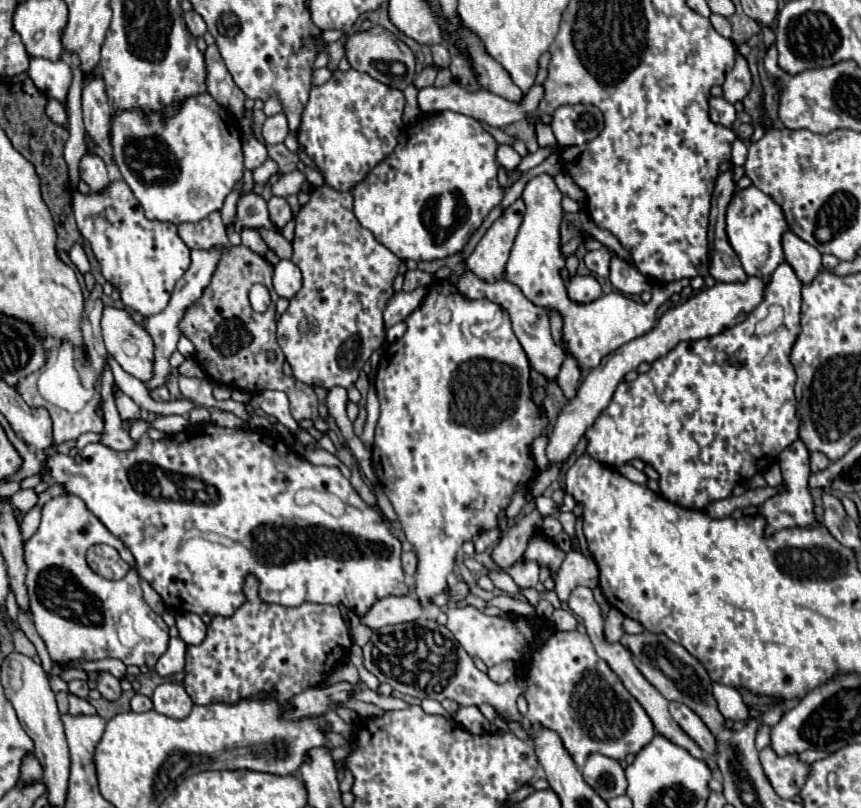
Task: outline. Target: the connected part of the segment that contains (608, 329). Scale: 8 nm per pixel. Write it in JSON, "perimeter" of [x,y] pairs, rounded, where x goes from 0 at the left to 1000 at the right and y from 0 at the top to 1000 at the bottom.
{"perimeter":[[[638,215],[621,218],[607,238],[607,250],[612,262],[603,280],[598,302],[593,307],[587,347],[603,354],[612,371],[633,384],[645,384],[654,396],[654,431],[670,446],[672,458],[686,458],[696,453],[698,443],[714,436],[719,428],[751,413],[761,403],[761,384],[765,376],[776,373],[784,363],[801,353],[801,345],[794,344],[778,350],[767,350],[758,355],[754,376],[742,376],[721,361],[707,361],[684,376],[670,376],[659,366],[656,349],[652,344],[652,334],[656,332],[656,317],[652,312],[649,282],[654,272],[652,260],[652,238],[645,223]]]}

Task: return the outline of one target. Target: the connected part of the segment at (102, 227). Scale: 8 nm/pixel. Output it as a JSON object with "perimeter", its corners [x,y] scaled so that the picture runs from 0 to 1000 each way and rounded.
{"perimeter":[[[136,223],[117,238],[85,240],[85,265],[89,282],[106,300],[110,319],[120,342],[141,361],[145,381],[173,394],[185,389],[199,366],[203,349],[217,337],[222,327],[220,307],[206,290],[206,280],[199,275],[171,272],[152,233]]]}

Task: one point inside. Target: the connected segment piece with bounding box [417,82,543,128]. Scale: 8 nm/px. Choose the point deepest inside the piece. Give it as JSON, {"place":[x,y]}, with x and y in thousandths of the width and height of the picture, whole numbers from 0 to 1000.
{"place":[562,131]}

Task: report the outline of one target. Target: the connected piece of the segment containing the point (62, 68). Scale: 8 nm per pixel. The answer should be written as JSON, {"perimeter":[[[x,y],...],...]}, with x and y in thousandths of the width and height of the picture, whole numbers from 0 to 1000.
{"perimeter":[[[36,72],[31,92],[48,116],[69,124],[71,129],[78,126],[78,114],[82,106],[82,84],[75,74],[59,77],[52,72]]]}

